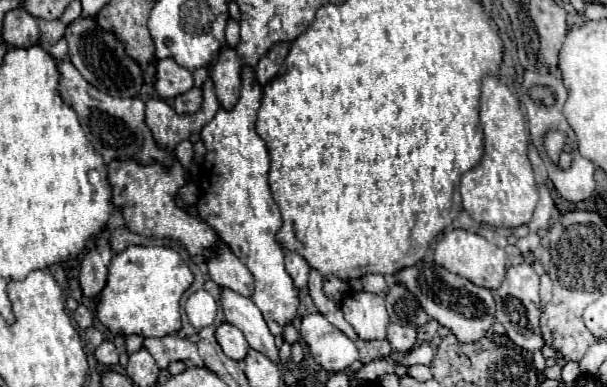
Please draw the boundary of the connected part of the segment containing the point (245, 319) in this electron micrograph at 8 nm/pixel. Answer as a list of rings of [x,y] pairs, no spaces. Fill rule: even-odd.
[[[223,289],[221,307],[223,307],[227,323],[235,325],[237,329],[241,329],[245,333],[251,349],[269,357],[277,367],[285,367],[279,359],[279,349],[275,345],[275,337],[271,335],[261,311],[257,309],[257,305],[251,299],[241,297],[241,295],[233,293],[231,289]]]

